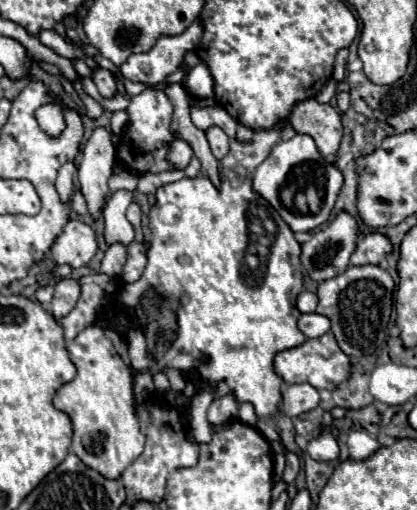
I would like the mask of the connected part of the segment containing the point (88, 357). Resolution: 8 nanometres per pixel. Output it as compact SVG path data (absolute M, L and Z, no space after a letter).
M90 325L80 331L76 339L68 341L66 349L78 373L56 391L52 403L72 421L72 451L104 477L120 479L124 467L144 451L144 435L140 435L138 419L134 415L134 371L128 359L128 345L124 337L110 327Z

